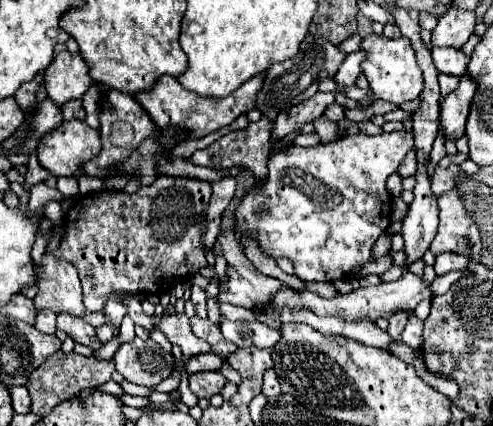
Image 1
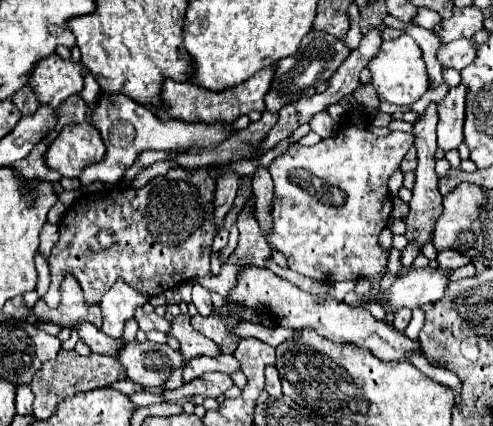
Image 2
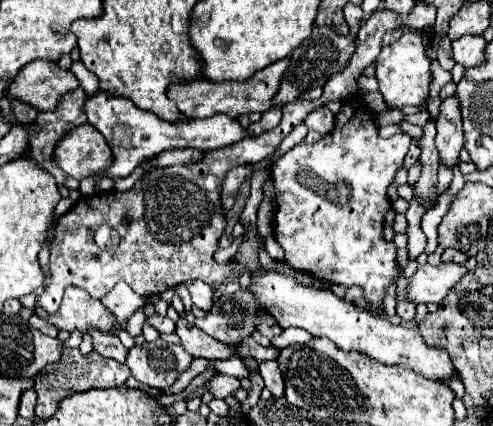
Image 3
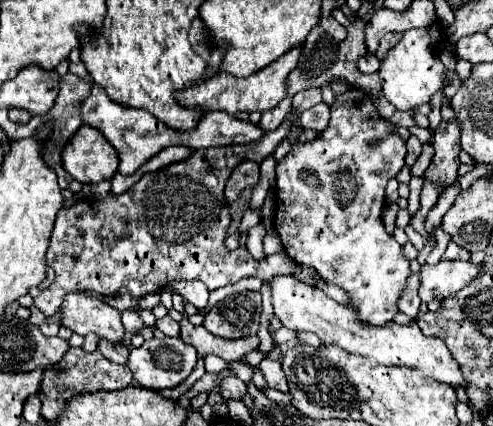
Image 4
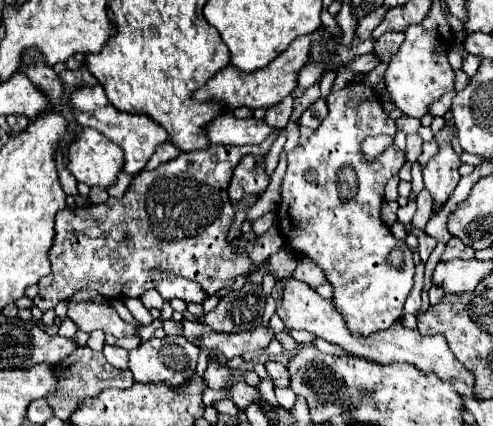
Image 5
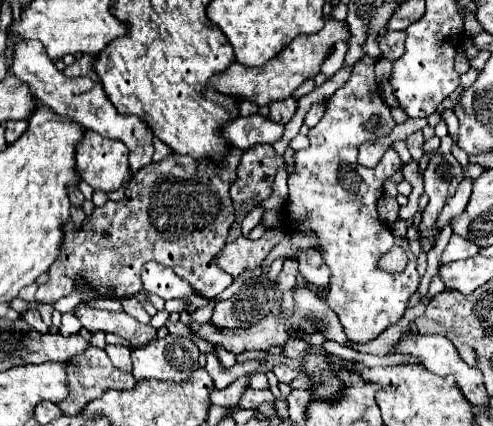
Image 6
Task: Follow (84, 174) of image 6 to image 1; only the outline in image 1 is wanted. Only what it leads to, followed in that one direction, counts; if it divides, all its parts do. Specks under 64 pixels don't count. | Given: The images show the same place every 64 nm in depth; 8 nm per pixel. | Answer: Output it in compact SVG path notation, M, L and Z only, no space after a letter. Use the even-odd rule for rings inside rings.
M66 120L38 140L36 156L44 170L54 176L72 176L78 164L100 152L100 134L84 120Z

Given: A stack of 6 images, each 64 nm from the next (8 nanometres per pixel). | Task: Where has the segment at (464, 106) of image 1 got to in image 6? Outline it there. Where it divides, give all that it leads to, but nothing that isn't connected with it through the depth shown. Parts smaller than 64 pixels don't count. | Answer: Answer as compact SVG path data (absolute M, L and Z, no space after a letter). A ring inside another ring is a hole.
M436 154L436 156L432 156L430 162L428 162L428 168L426 168L422 174L424 174L424 192L430 196L430 204L426 206L426 210L424 210L424 214L422 214L420 232L422 232L424 236L428 236L430 240L436 240L436 236L438 236L438 230L434 228L436 218L438 218L442 206L446 204L446 200L454 196L458 184L464 180L464 174L462 174L460 162L458 162L452 154Z

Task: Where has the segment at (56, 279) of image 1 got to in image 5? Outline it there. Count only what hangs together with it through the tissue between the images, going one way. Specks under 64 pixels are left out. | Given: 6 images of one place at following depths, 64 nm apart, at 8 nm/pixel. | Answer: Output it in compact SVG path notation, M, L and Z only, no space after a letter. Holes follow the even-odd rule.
M68 302L68 318L76 324L78 330L90 334L92 330L102 330L104 334L112 334L116 338L134 336L138 328L126 324L118 312L110 304L96 302Z

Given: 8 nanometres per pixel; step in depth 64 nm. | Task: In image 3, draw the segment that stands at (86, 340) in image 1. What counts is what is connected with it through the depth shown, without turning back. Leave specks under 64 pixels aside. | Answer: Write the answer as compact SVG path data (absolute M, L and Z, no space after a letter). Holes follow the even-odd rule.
M90 332L90 338L92 338L94 350L100 356L114 358L118 362L124 362L126 360L128 350L122 346L122 342L118 340L118 336L114 336L114 334L112 336L104 336L104 332Z

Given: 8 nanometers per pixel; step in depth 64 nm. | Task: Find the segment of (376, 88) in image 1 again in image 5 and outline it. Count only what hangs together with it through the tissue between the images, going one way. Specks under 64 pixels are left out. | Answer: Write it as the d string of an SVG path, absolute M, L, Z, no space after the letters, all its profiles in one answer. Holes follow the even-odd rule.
M432 2L432 10L428 18L418 24L410 26L406 40L398 48L398 52L390 58L388 68L384 72L384 82L392 102L406 114L414 118L422 118L428 112L428 106L438 100L442 94L454 88L454 70L448 62L448 46L450 46L450 26L444 16L444 4Z

